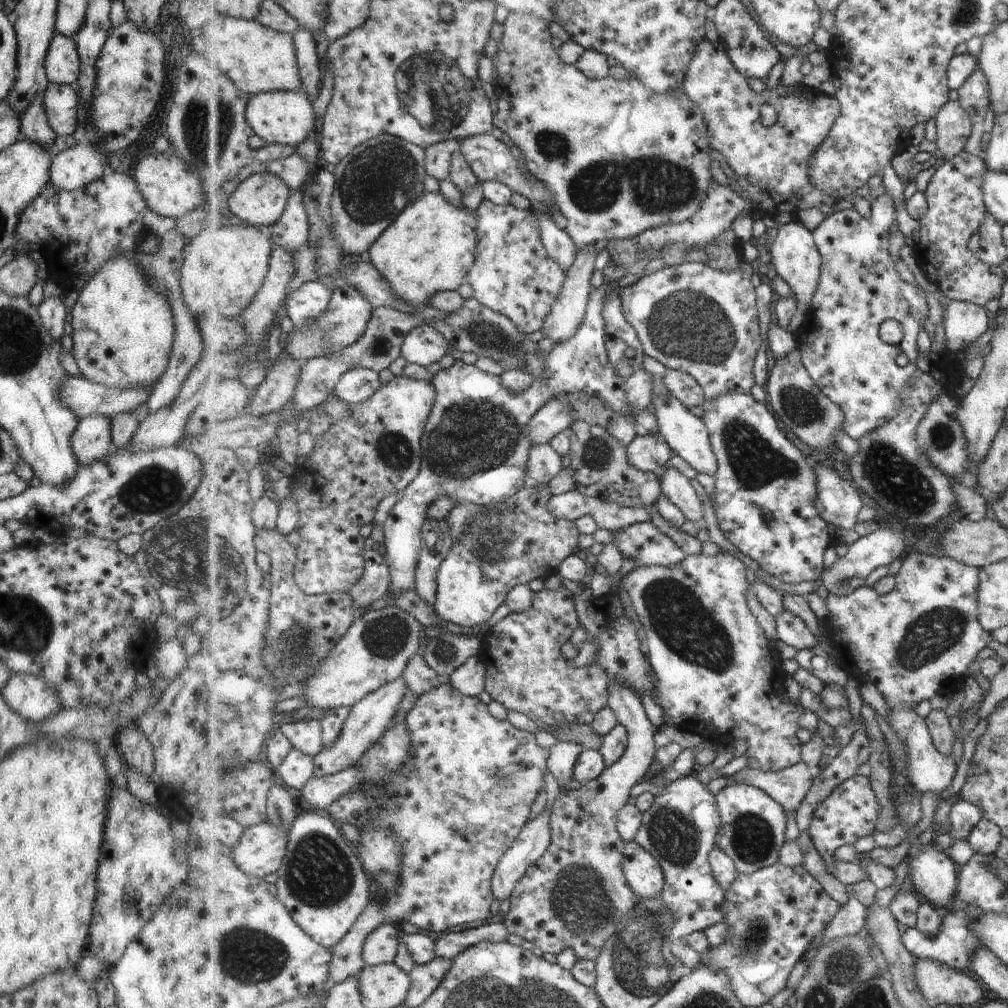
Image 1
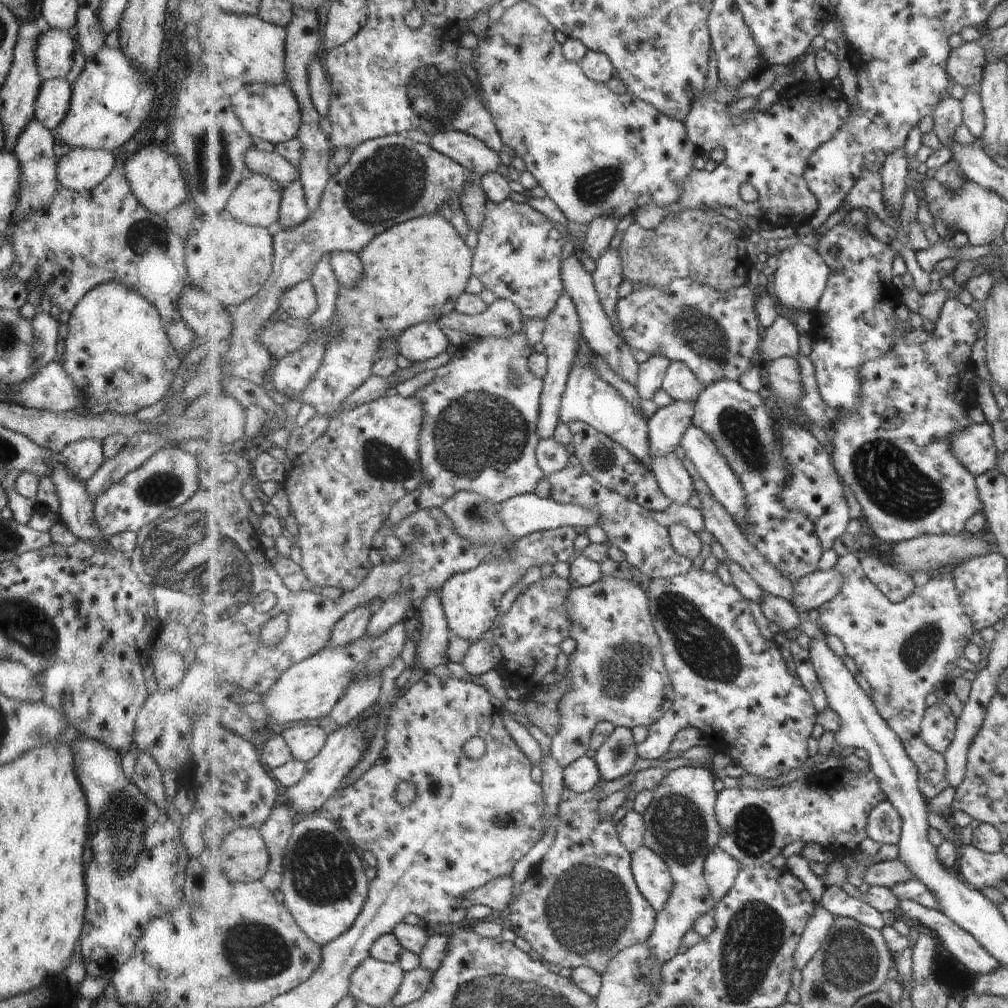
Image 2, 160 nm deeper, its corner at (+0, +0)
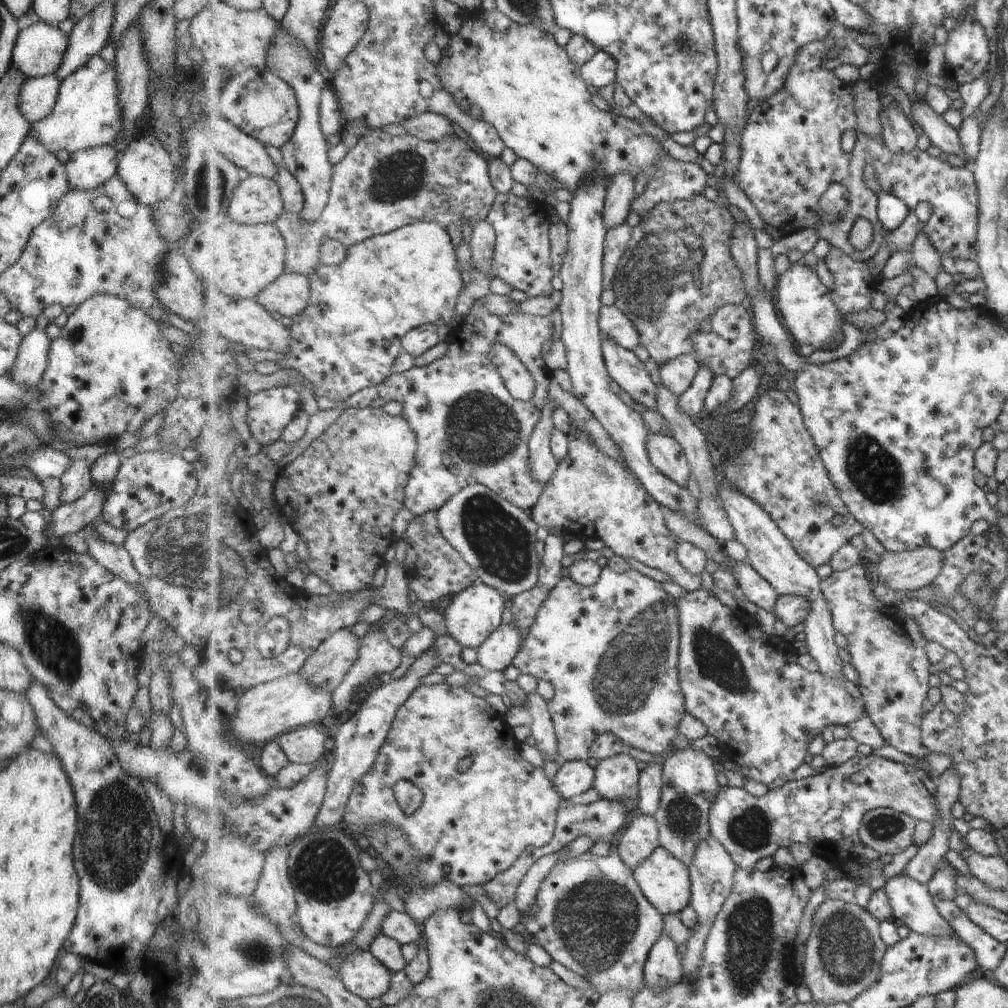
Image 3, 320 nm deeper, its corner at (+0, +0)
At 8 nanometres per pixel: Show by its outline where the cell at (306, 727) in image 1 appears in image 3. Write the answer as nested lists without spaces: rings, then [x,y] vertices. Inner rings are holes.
[[[327,726],[299,727],[279,735],[278,743],[291,763],[314,765],[325,756]]]

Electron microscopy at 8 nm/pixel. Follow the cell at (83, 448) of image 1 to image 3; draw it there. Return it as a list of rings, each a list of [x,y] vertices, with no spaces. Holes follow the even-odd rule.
[[[72,460],[69,468],[58,477],[60,480],[59,498],[62,503],[75,502],[93,485],[90,477],[92,460]]]

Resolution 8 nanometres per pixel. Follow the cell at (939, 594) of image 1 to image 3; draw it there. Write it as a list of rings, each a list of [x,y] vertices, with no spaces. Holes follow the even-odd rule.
[[[865,560],[849,567],[845,571],[834,571],[822,580],[822,591],[830,604],[834,616],[834,627],[846,637],[846,650],[851,656],[850,664],[857,670],[860,678],[858,686],[866,706],[866,715],[871,717],[883,738],[889,745],[915,758],[923,758],[930,750],[922,741],[922,722],[926,716],[923,704],[929,694],[929,676],[938,666],[933,666],[927,658],[927,642],[929,640],[922,631],[922,626],[898,606],[883,604],[877,596],[873,596],[869,570]]]

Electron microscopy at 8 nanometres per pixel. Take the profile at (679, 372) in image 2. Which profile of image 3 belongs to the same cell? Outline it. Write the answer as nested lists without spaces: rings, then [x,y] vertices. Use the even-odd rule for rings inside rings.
[[[693,355],[671,359],[660,366],[660,380],[670,391],[682,395],[693,384],[700,365]]]

